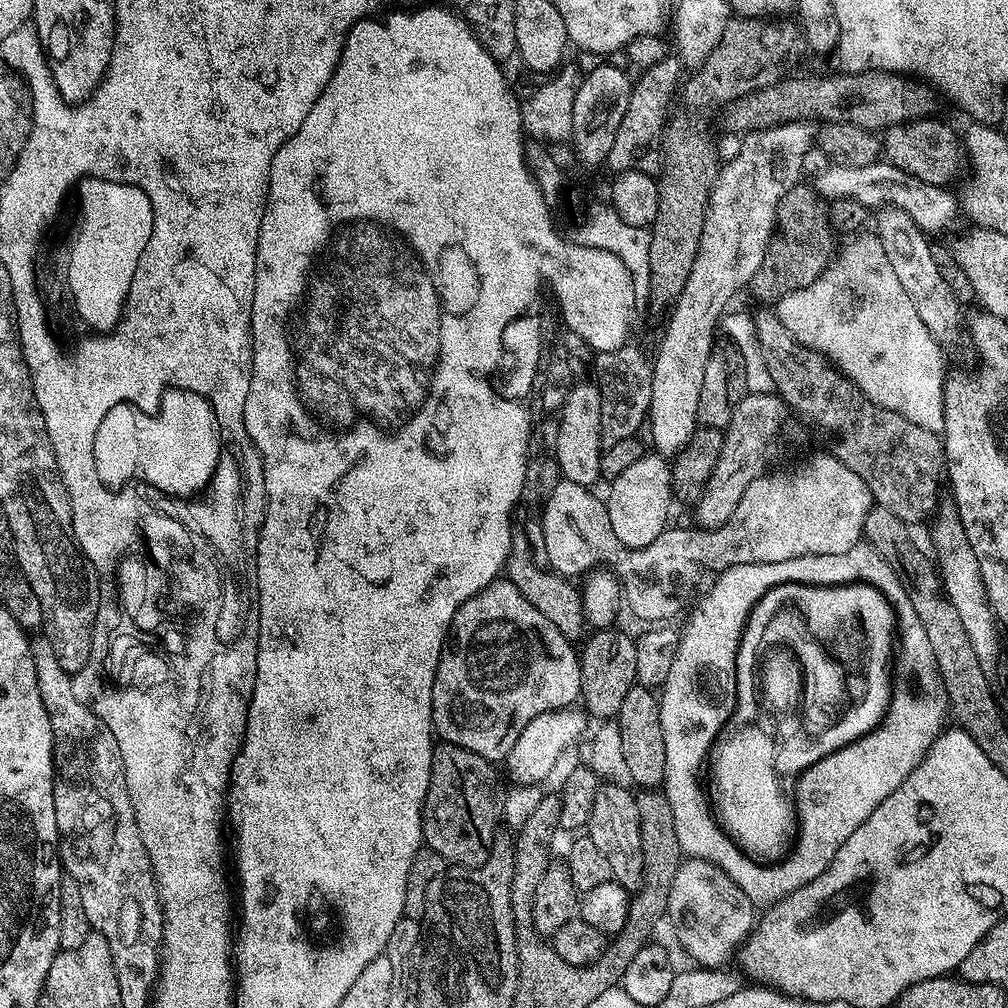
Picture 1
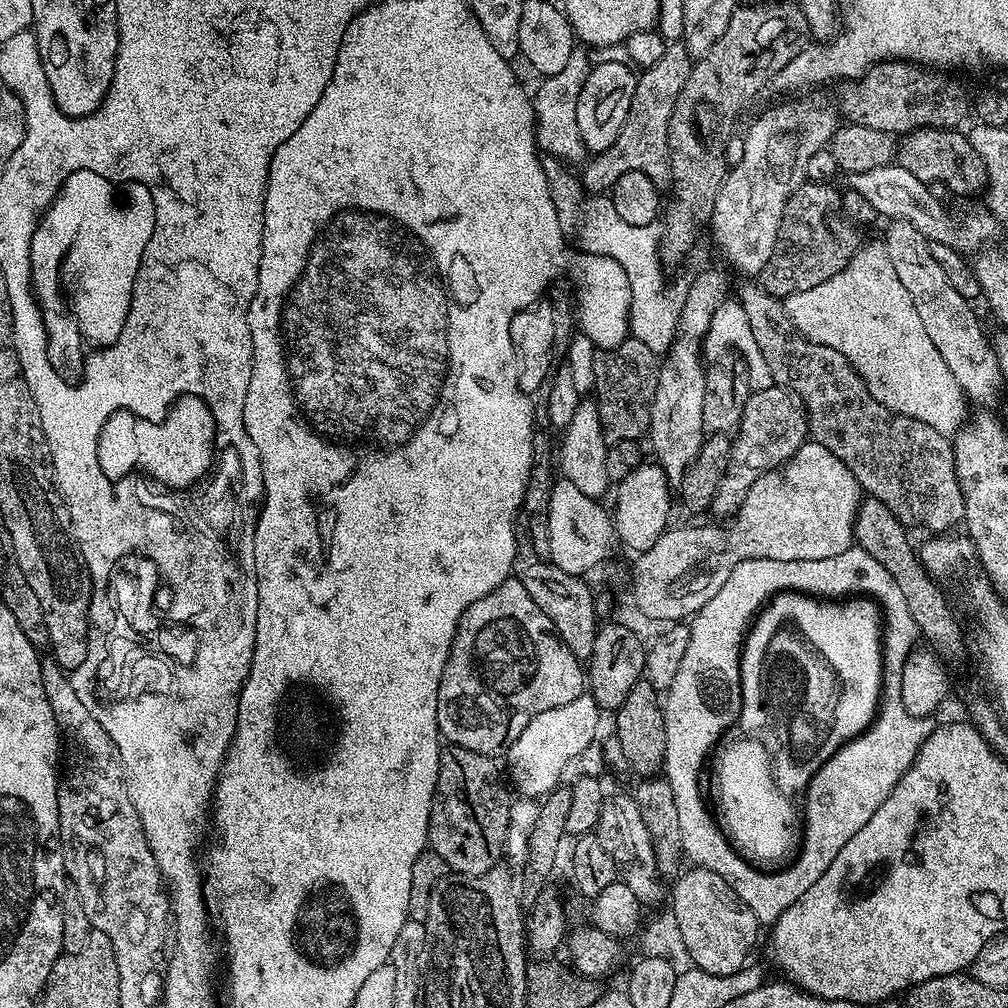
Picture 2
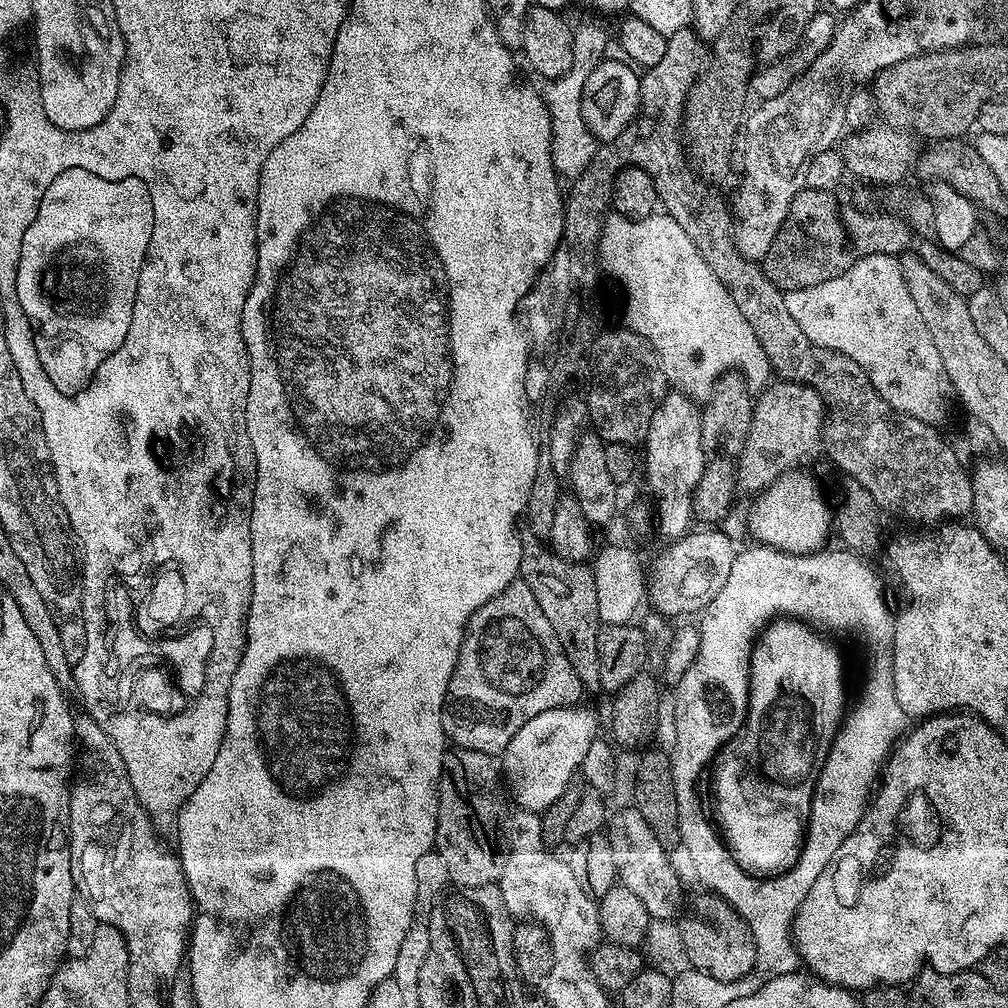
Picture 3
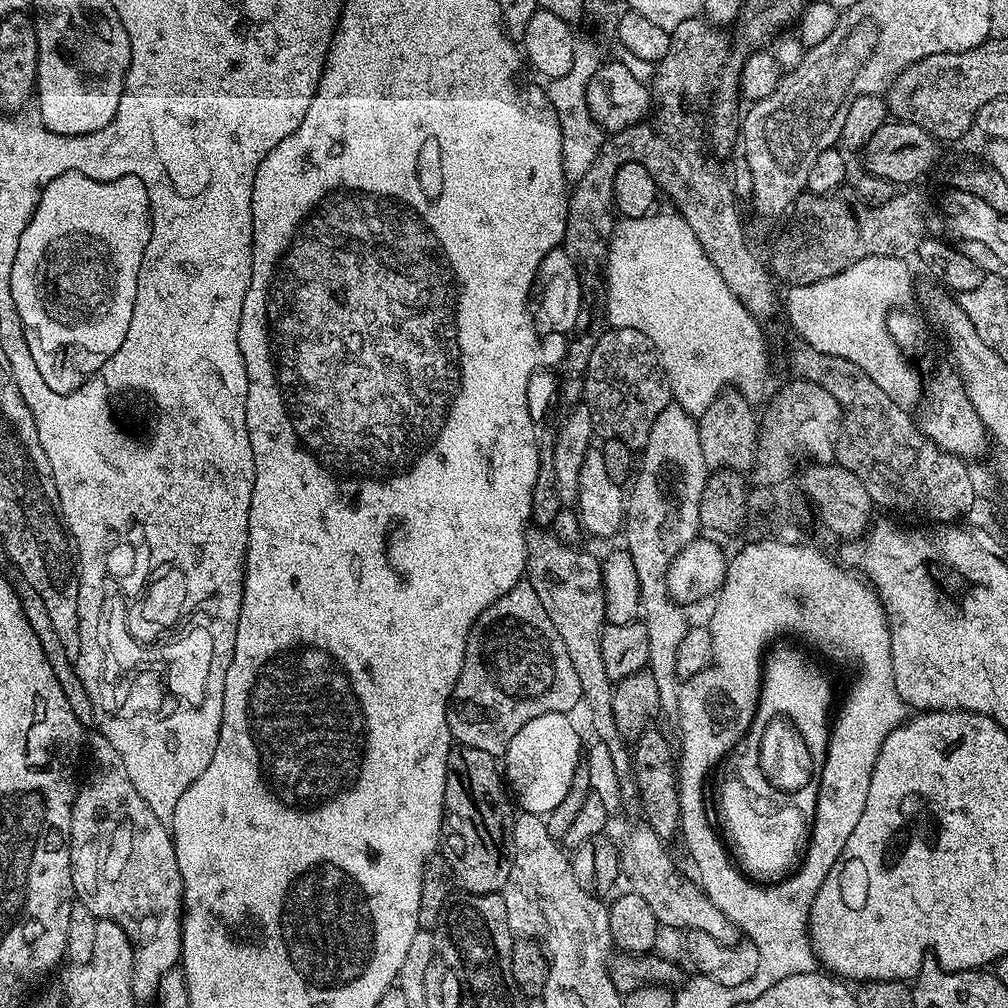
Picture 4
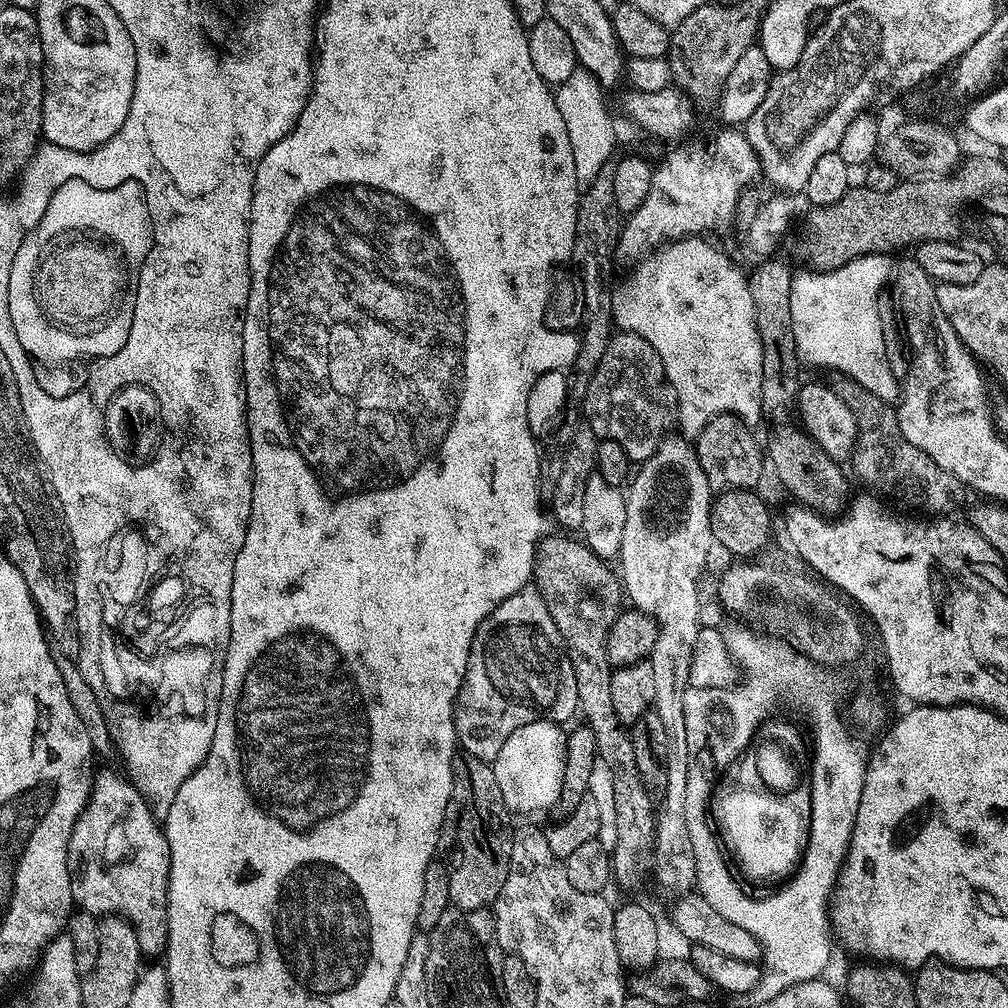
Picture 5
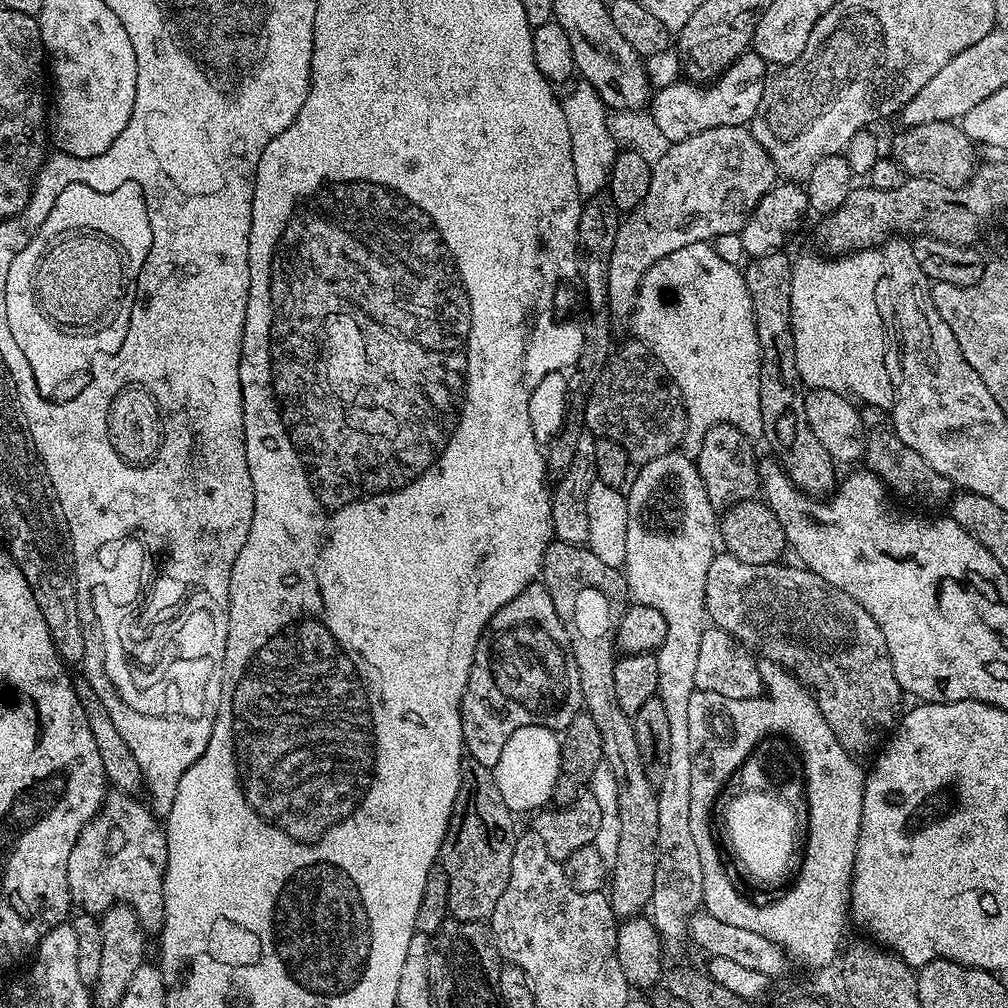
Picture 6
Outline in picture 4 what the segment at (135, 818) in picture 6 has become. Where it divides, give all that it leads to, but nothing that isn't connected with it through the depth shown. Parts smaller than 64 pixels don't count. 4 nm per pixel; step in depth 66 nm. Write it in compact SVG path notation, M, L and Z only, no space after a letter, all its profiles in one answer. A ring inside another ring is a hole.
M93 735L92 740L92 761L88 764L88 773L83 773L76 789L76 801L72 807L72 841L70 842L70 858L72 859L72 890L75 899L86 906L97 918L102 920L113 920L122 930L126 930L126 938L130 938L130 946L134 950L134 970L132 971L132 993L138 1002L144 1000L155 1001L159 984L164 975L171 968L180 964L180 947L182 946L182 934L184 933L184 883L182 874L178 870L178 858L176 847L172 841L172 833L167 827L164 828L157 815L146 806L142 794L134 790L134 782L130 782L130 774L126 774L126 762L122 762L122 754L110 746L110 742L104 736Z

